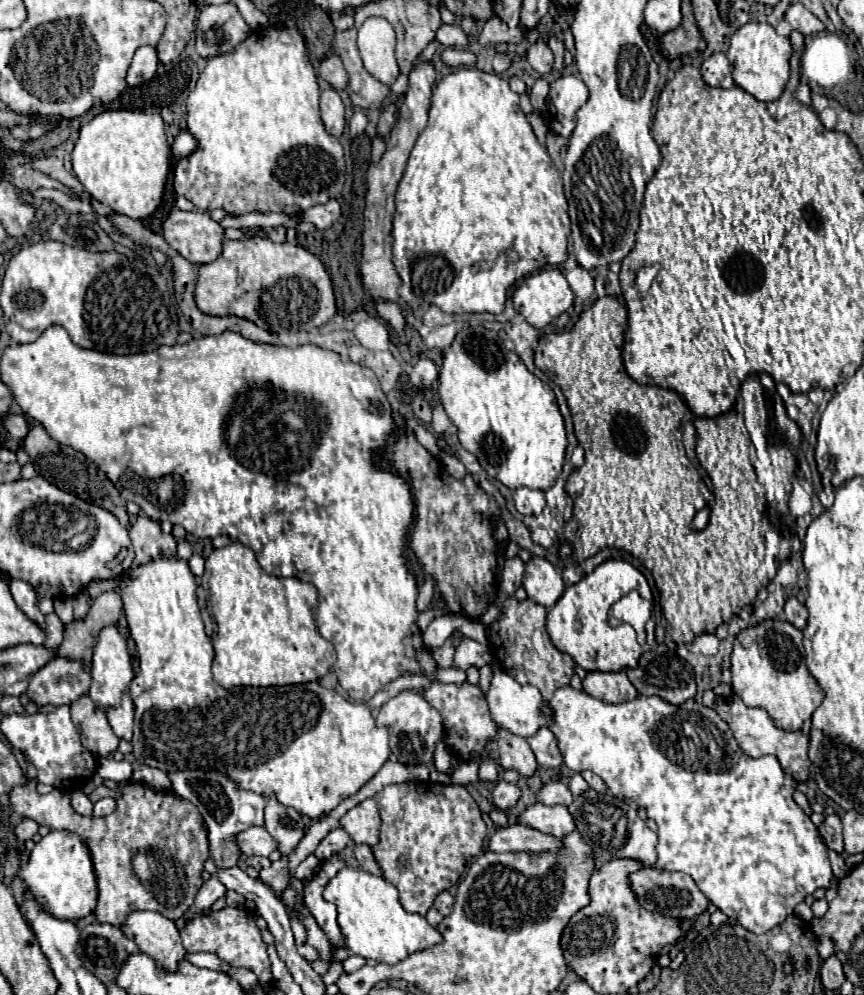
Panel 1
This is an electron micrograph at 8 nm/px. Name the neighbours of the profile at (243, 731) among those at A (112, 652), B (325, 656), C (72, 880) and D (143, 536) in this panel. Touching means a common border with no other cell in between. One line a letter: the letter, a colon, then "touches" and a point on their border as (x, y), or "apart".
A: touches (130, 682)
B: touches (248, 686)
C: apart
D: touches (153, 558)

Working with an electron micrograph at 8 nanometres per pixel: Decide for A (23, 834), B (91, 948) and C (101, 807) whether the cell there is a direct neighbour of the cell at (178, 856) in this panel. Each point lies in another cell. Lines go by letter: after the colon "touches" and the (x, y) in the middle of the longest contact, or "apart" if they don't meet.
A: touches (30, 818)
B: touches (109, 924)
C: touches (109, 813)

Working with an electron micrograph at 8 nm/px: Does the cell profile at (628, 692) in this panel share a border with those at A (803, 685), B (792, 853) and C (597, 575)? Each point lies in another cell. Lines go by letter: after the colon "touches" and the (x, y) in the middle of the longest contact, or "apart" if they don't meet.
A: apart
B: touches (605, 700)
C: touches (605, 671)

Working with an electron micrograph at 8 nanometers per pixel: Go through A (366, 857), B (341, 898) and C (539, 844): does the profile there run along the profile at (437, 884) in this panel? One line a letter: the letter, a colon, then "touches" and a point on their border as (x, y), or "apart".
A: touches (377, 861)
B: touches (399, 898)
C: touches (487, 839)

